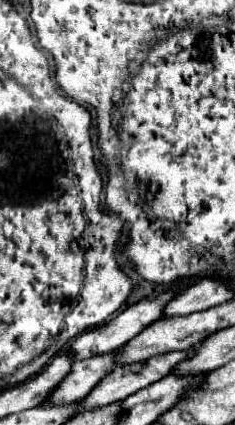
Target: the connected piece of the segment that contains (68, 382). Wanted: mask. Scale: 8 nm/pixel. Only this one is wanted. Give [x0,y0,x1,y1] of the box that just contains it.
[44,351,114,405]

